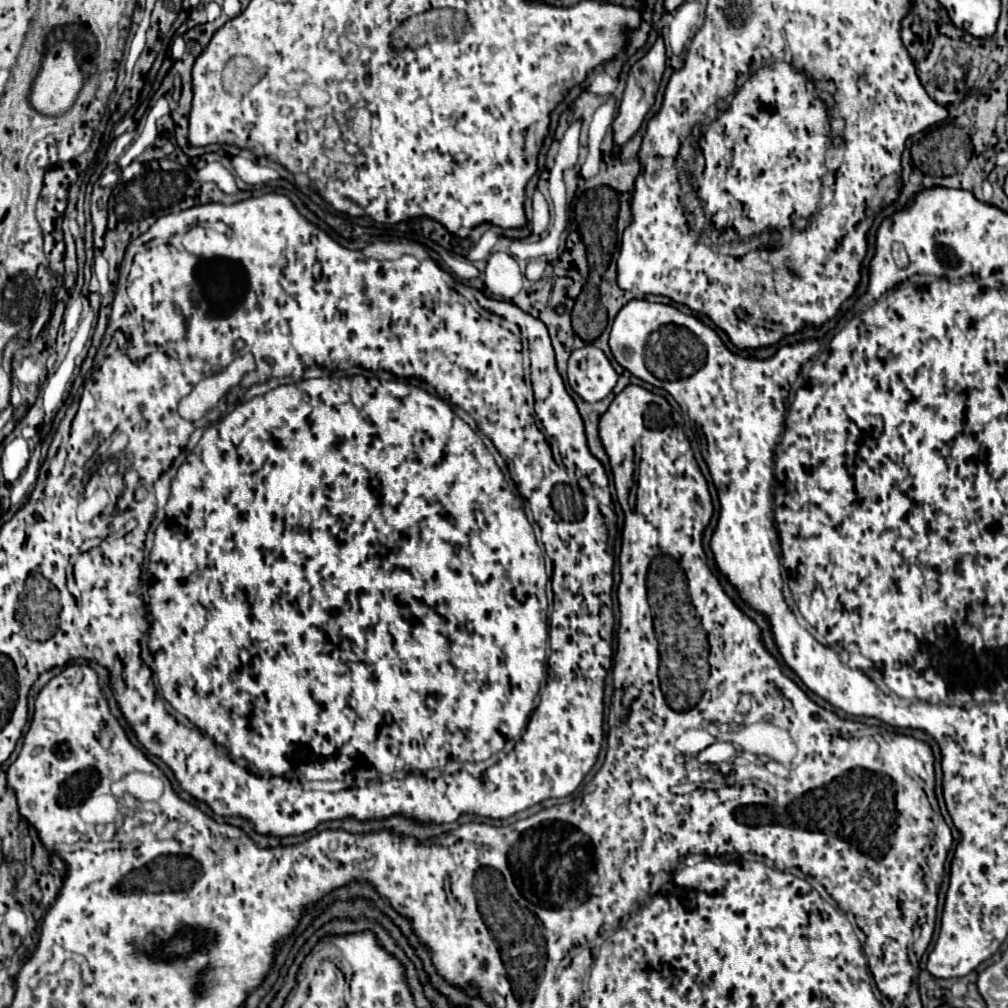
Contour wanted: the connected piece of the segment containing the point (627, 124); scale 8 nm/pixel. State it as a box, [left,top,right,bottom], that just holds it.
[614,37,666,151]

